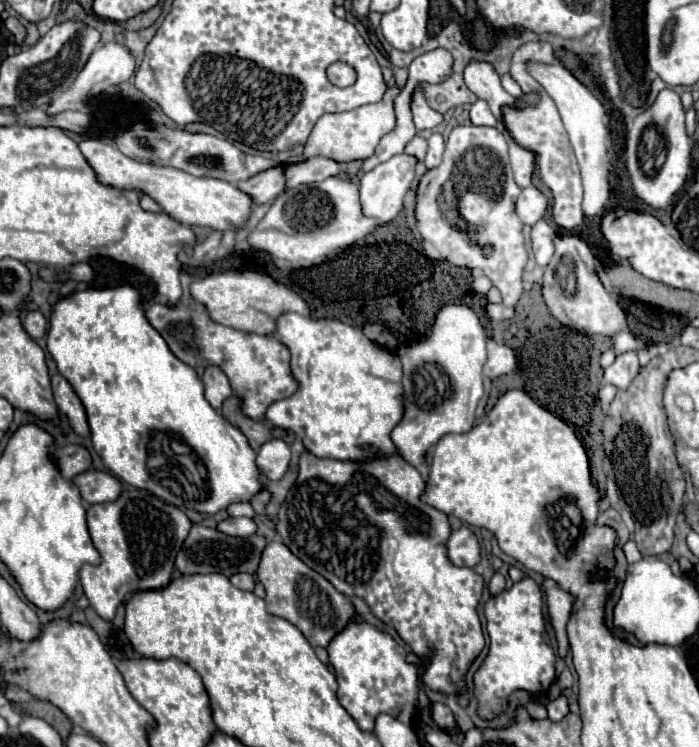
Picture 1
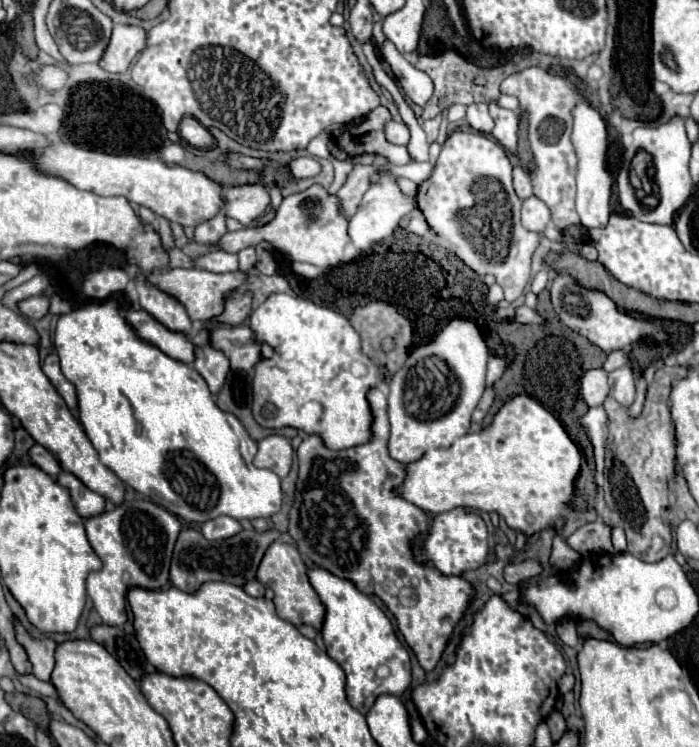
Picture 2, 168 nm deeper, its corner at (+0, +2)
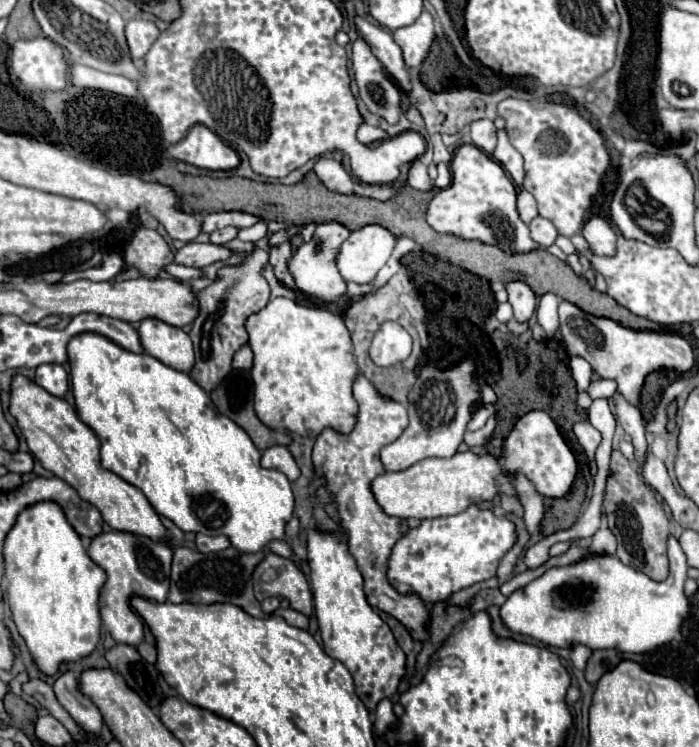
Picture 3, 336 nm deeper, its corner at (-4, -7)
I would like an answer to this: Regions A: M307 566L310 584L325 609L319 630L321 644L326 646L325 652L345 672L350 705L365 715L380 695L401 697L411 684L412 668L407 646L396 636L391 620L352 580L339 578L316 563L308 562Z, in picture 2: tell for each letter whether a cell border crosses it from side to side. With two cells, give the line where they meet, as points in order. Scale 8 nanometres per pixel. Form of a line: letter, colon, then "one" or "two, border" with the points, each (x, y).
A: one

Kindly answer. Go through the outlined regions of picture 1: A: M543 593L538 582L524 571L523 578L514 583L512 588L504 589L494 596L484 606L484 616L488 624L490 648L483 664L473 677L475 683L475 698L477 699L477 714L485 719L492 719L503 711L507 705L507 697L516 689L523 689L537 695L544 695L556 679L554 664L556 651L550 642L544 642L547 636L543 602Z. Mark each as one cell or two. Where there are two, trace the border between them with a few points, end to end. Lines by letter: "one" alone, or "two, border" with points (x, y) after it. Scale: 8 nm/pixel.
A: one

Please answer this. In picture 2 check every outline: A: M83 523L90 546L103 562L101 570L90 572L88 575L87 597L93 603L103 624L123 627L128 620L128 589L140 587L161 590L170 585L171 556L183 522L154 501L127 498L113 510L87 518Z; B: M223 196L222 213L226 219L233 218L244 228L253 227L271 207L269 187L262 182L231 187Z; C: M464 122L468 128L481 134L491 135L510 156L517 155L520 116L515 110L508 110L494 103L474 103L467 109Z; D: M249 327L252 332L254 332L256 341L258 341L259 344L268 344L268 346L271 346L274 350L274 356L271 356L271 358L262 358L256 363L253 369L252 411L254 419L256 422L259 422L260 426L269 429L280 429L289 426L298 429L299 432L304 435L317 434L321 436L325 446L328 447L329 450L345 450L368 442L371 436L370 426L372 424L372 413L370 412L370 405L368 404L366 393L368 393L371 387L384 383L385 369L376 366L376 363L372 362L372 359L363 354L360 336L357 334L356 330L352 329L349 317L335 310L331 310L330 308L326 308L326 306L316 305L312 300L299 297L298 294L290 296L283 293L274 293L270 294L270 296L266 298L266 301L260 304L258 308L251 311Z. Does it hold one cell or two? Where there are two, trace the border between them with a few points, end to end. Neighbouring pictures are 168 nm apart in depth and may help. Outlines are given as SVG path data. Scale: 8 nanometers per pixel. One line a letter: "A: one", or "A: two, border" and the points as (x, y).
A: one
B: one
C: two, border (489, 104), (488, 113), (494, 122), (491, 134)
D: one

